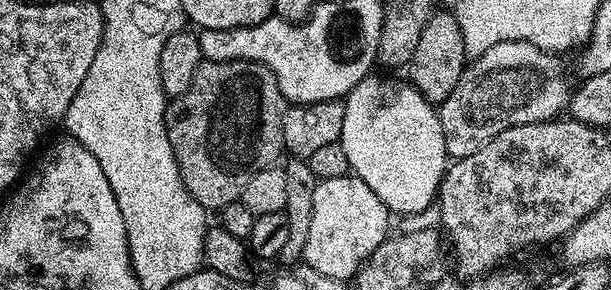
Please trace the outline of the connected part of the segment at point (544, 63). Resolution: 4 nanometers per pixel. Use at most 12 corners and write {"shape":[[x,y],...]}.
{"shape":[[508,40],[466,63],[439,115],[445,155],[560,117],[556,55]]}

